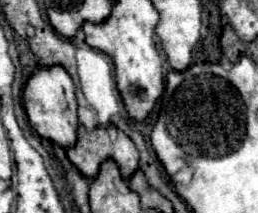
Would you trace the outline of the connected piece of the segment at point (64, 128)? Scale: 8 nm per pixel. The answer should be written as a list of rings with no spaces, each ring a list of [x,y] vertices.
[[[49,66],[39,68],[33,72],[25,84],[23,92],[23,106],[29,118],[29,124],[39,132],[39,136],[57,142],[63,148],[69,148],[77,140],[77,100],[75,100],[75,86],[71,76],[65,72],[63,66]]]

